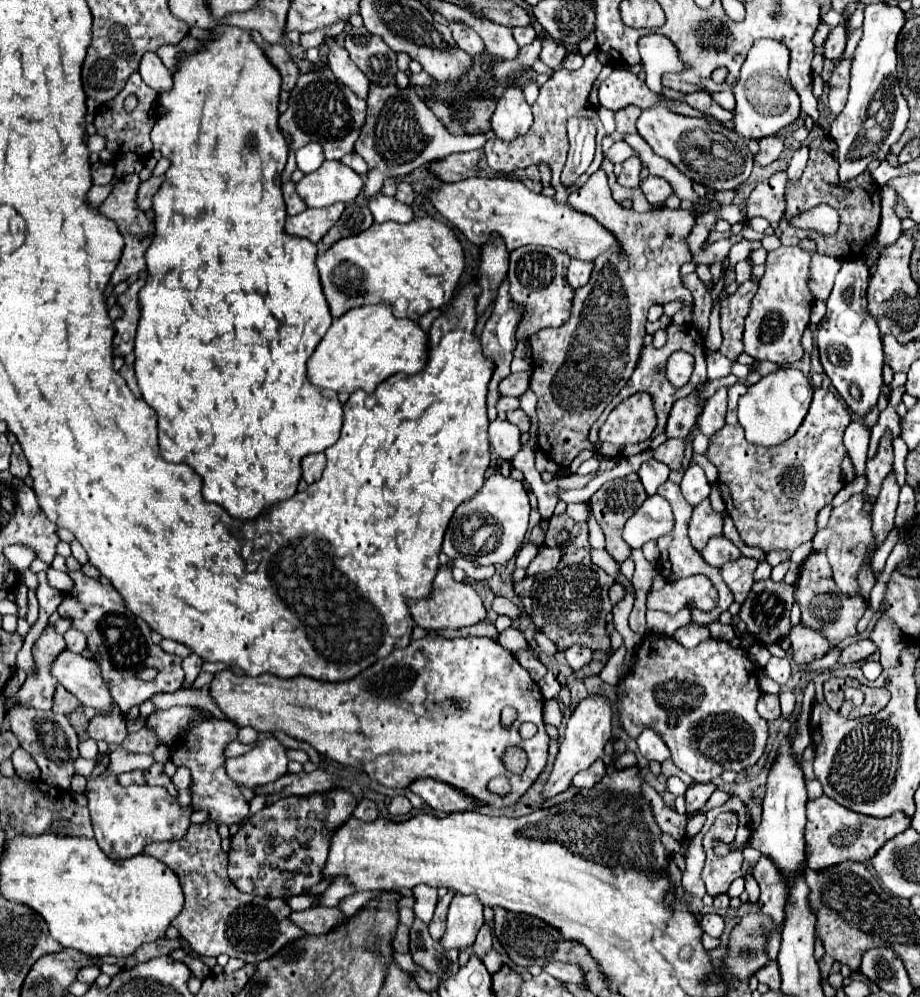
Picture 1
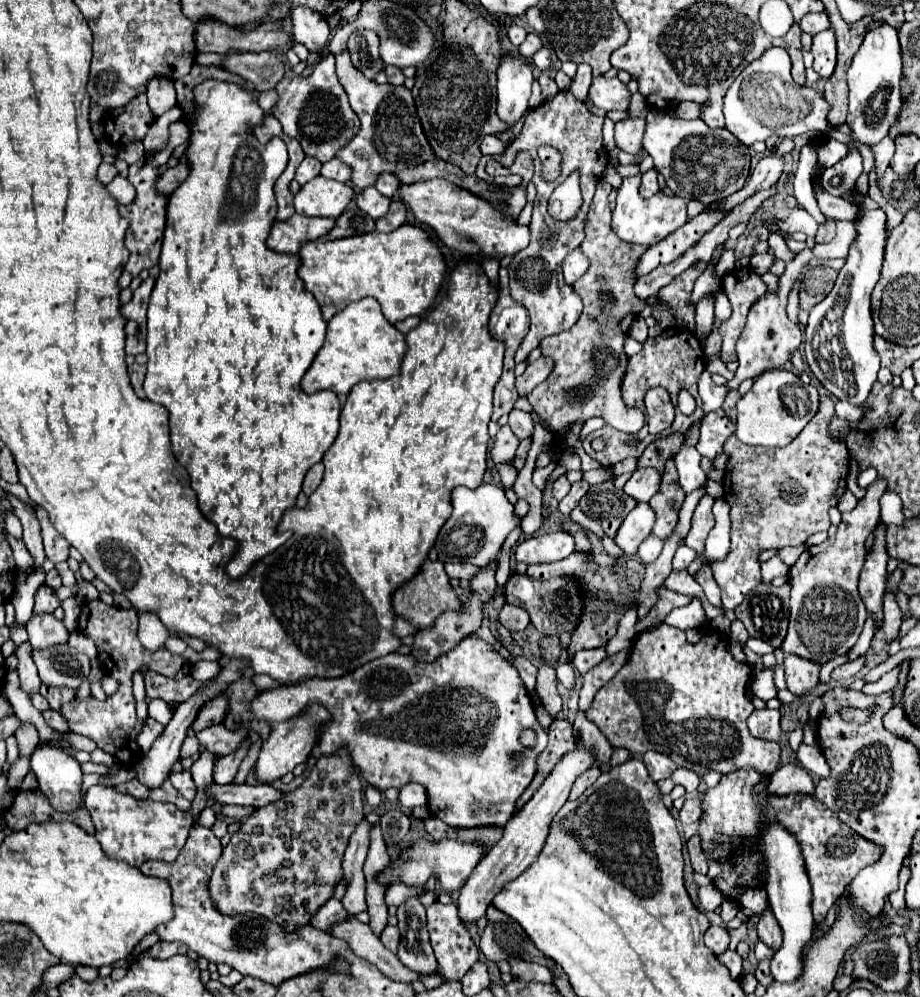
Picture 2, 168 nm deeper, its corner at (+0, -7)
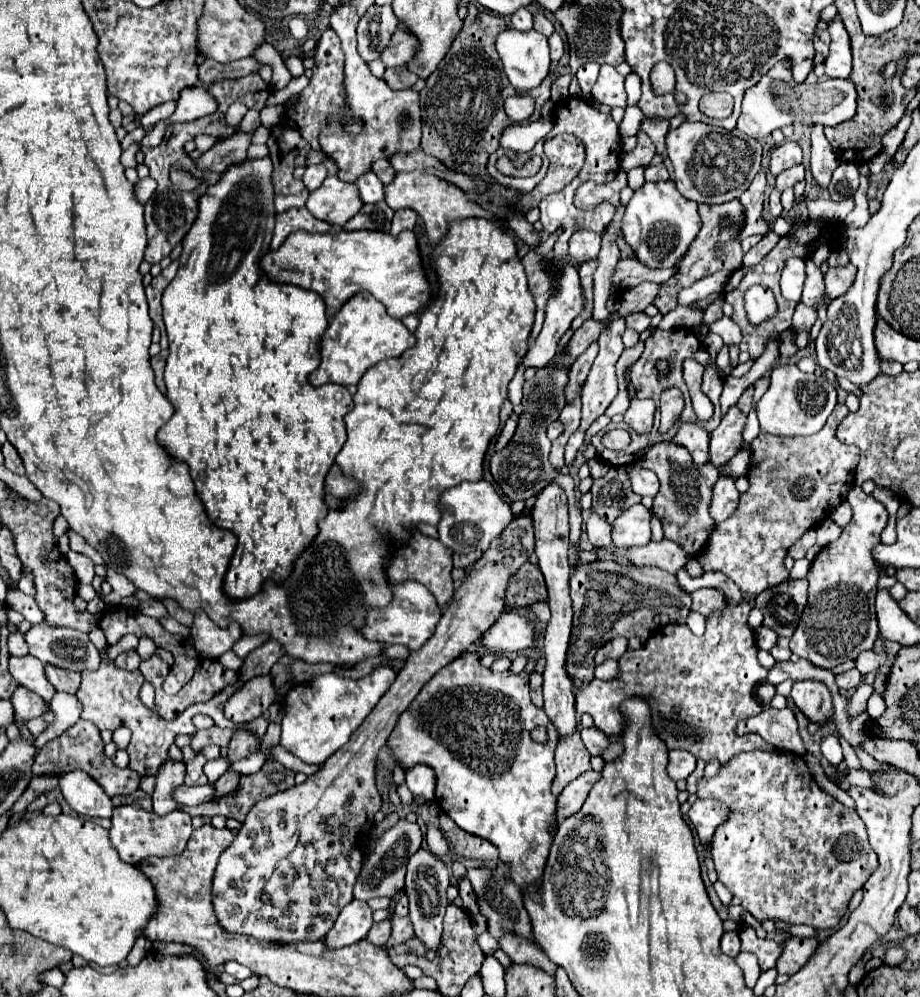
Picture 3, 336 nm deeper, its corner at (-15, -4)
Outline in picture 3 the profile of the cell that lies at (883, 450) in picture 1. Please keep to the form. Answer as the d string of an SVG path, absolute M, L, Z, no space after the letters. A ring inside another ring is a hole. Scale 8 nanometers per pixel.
M855 485L851 489L851 495L847 495L847 501L851 503L853 509L853 519L851 523L843 529L841 537L835 539L833 543L825 545L815 561L811 563L811 569L807 573L809 579L809 601L807 607L801 615L799 627L793 633L789 641L789 649L797 653L799 657L809 659L813 665L833 669L835 665L855 659L861 651L873 649L877 641L877 615L875 615L875 593L877 593L877 579L879 579L879 565L873 557L873 549L879 545L879 535L887 527L889 513L885 505L881 505L871 494L866 494L861 486Z

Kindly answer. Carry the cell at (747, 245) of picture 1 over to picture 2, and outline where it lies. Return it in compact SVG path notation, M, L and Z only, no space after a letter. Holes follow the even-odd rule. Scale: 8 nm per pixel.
M754 254L750 260L750 268L756 270L758 274L766 274L774 266L776 258L772 254Z

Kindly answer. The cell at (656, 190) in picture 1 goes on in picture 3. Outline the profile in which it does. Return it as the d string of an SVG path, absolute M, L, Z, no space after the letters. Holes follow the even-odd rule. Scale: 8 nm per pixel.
M655 163L645 169L645 181L667 181L667 179L669 179L669 173L663 163Z

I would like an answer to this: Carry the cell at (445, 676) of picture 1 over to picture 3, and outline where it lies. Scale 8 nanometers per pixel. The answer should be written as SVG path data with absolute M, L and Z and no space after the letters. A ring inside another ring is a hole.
M463 653L453 663L443 667L425 687L425 711L421 705L411 705L399 715L395 729L389 735L387 749L401 769L427 765L435 771L435 801L463 831L491 841L499 849L499 859L511 863L517 887L539 881L552 844L551 817L555 803L547 803L551 795L551 779L555 777L553 753L559 741L555 725L537 709L529 697L527 673L493 673L483 667L477 653ZM535 725L545 725L549 743L535 743L529 733Z

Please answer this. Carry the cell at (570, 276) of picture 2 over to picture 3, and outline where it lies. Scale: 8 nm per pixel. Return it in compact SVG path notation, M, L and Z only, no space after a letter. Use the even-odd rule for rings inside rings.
M577 231L569 243L569 257L575 259L579 265L593 261L599 257L601 251L601 235L593 231Z

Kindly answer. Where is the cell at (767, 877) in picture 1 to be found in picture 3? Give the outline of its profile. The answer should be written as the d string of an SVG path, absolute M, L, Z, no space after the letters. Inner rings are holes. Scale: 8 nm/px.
M789 937L783 941L783 953L777 959L777 971L781 975L793 975L797 973L807 959L813 955L813 951L817 949L819 941L813 937Z

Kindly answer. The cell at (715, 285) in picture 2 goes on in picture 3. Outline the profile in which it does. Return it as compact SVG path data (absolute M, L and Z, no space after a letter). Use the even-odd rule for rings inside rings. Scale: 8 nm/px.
M693 303L677 307L675 311L669 311L663 321L659 323L659 329L669 330L673 327L691 327L697 329L703 325L703 309L695 307Z

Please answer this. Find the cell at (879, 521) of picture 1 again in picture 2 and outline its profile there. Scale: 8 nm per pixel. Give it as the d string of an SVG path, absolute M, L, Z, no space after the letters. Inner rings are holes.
M880 524L874 530L874 546L868 552L868 558L864 562L862 574L860 574L860 598L868 608L868 614L876 622L876 630L882 626L882 596L886 592L886 540L884 540L886 528Z

